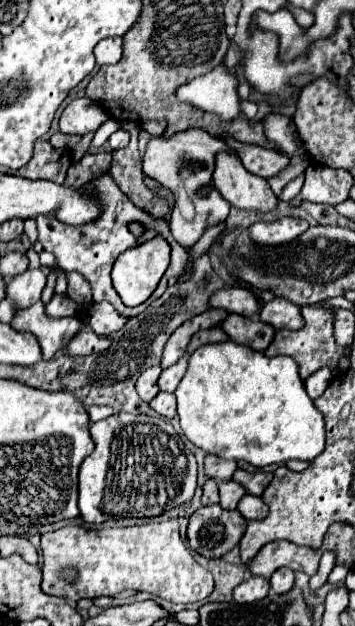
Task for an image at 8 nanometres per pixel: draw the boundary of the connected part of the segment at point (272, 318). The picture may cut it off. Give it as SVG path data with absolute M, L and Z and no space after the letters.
M274 297L260 309L260 319L276 329L302 329L304 319L300 307L284 297Z

